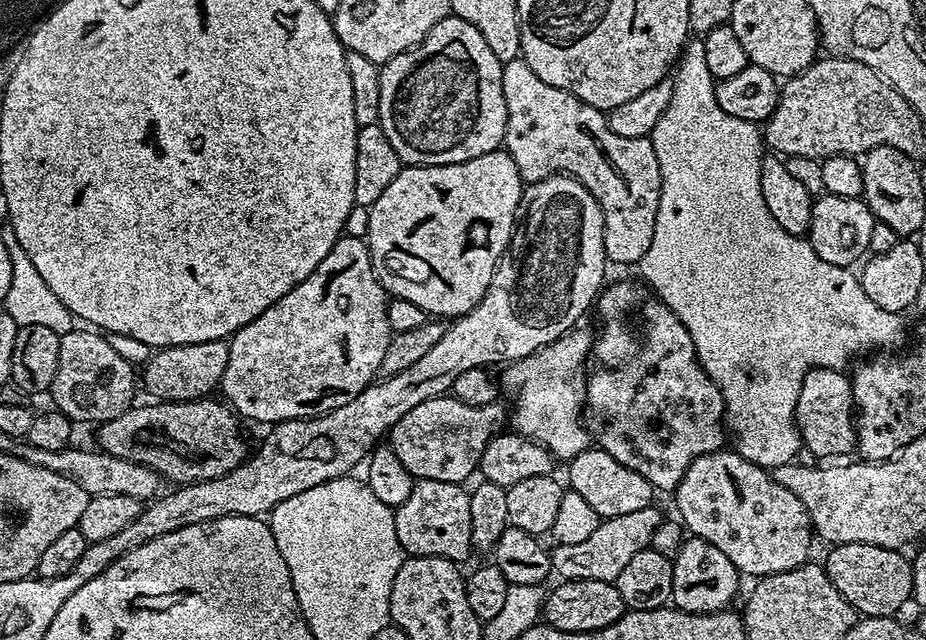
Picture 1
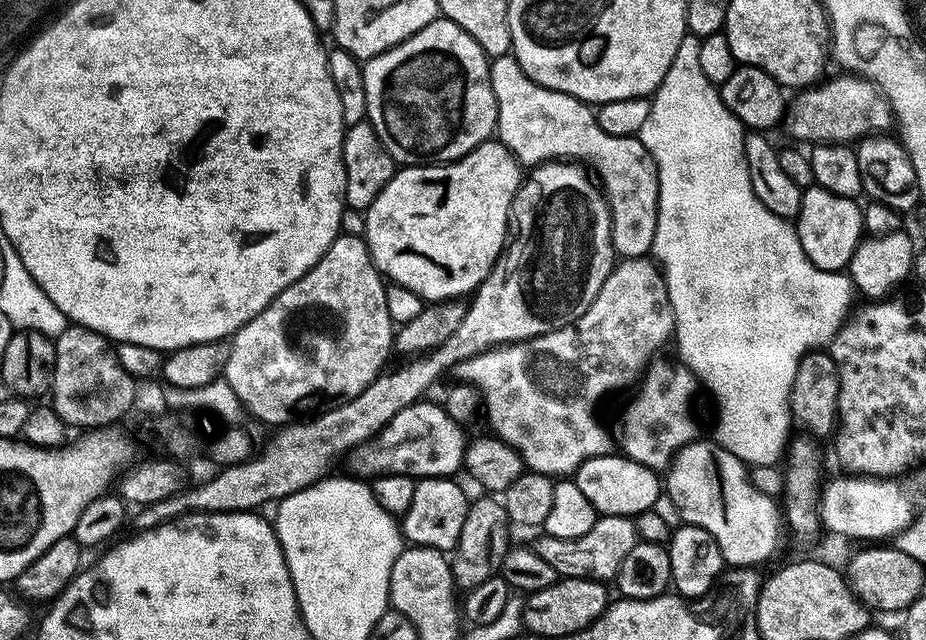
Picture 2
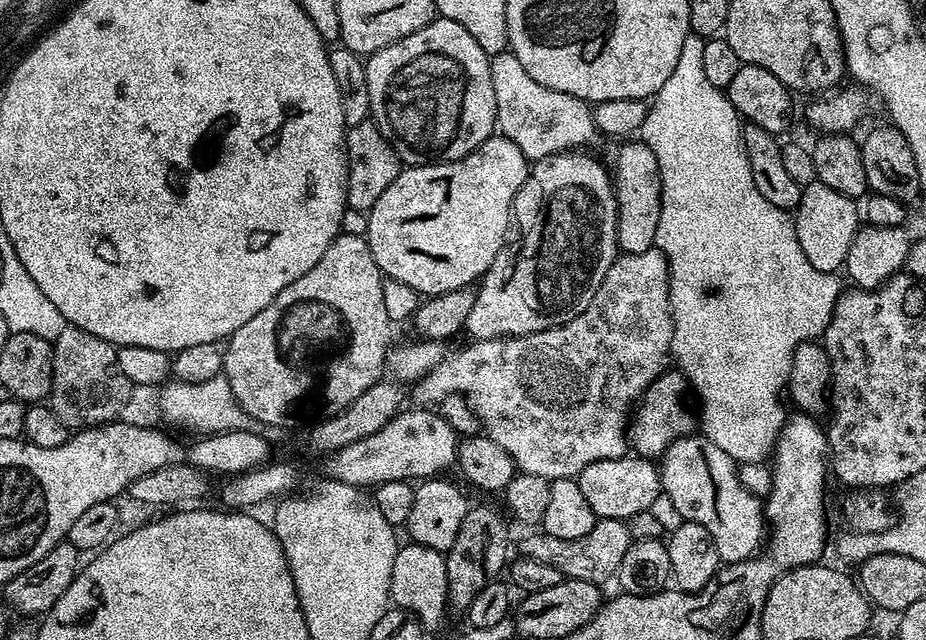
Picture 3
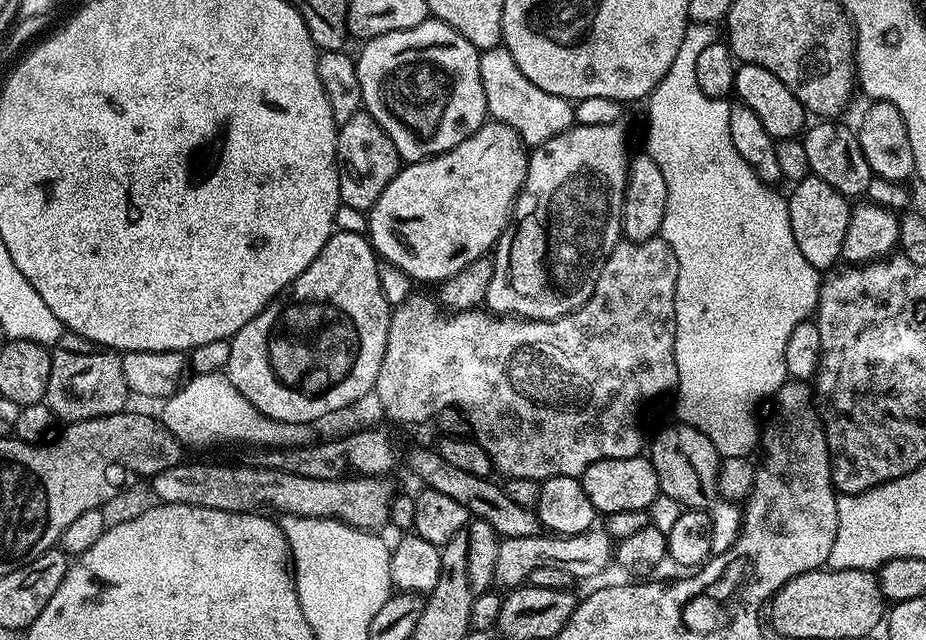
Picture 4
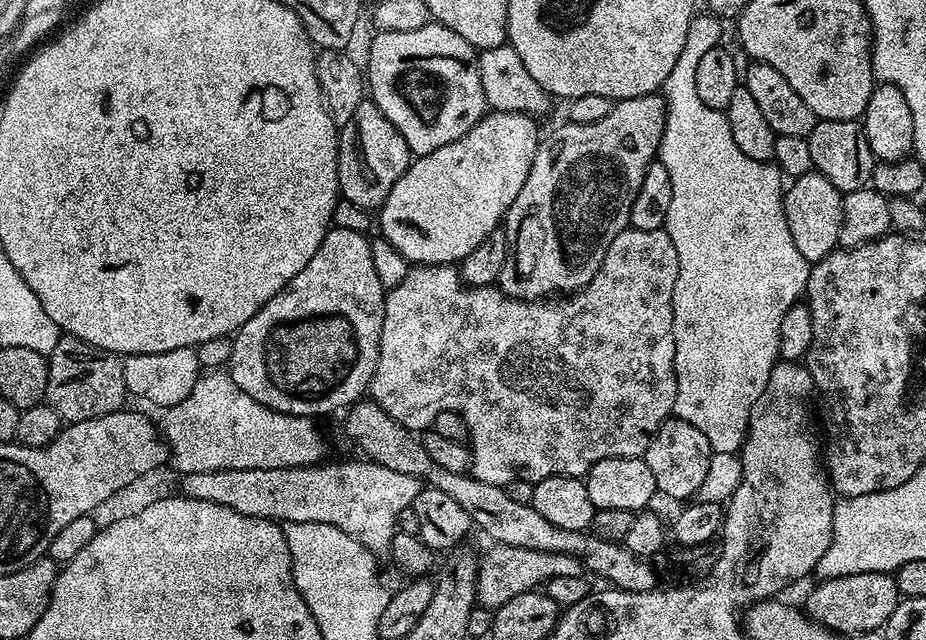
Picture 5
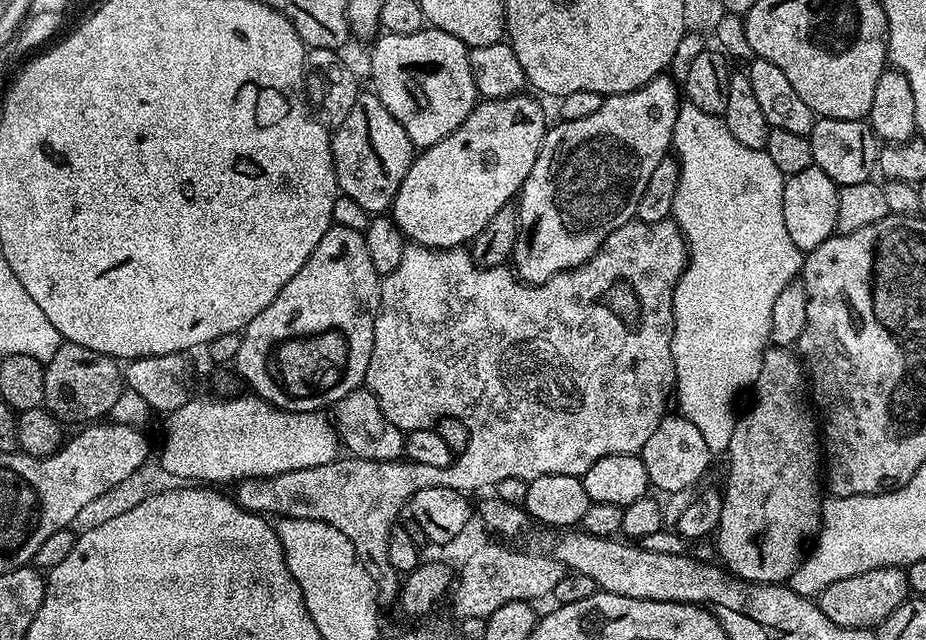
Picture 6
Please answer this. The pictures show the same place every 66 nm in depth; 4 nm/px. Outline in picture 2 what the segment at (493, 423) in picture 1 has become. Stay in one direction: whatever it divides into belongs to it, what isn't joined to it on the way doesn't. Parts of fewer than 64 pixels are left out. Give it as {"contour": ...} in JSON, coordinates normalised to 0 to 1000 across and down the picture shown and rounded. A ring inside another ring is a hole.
{"contour":[[[450,628],[438,634],[438,641],[430,641],[407,681],[388,694],[378,708],[378,719],[384,723],[390,745],[405,747],[423,739],[446,747],[488,747],[494,742],[492,736],[501,731],[502,664],[488,653],[474,630],[458,630]]]}

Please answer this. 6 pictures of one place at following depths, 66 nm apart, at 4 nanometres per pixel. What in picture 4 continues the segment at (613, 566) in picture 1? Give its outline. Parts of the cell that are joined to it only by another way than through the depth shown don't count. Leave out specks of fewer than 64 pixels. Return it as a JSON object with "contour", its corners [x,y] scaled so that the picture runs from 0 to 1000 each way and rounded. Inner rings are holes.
{"contour":[[[640,828],[623,838],[603,838],[584,834],[572,841],[543,839],[539,845],[538,878],[536,880],[535,911],[541,920],[552,922],[563,917],[569,908],[570,898],[582,886],[603,884],[611,891],[619,903],[626,900],[644,900],[663,875],[663,845],[656,831]]]}

